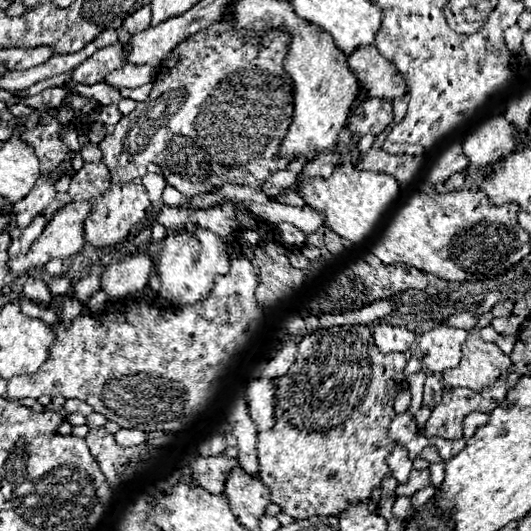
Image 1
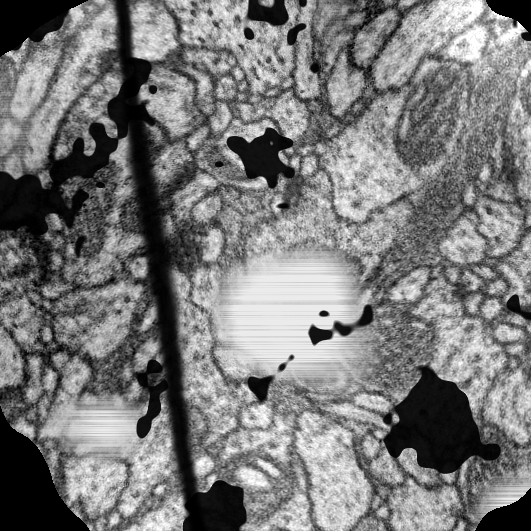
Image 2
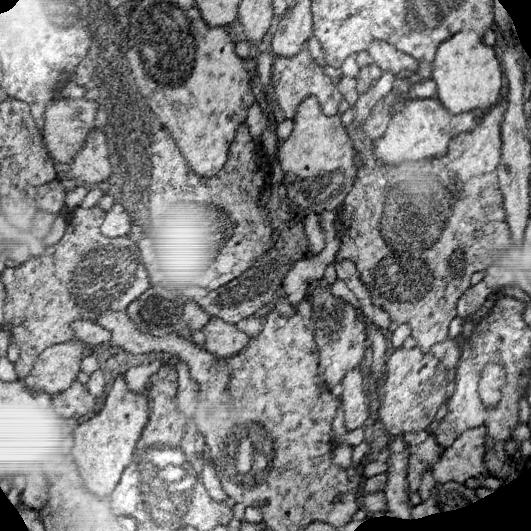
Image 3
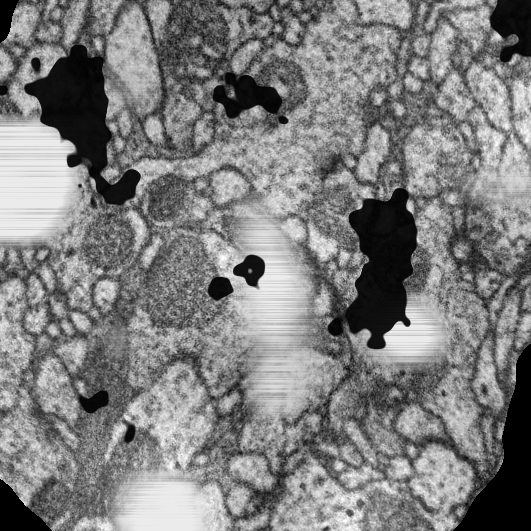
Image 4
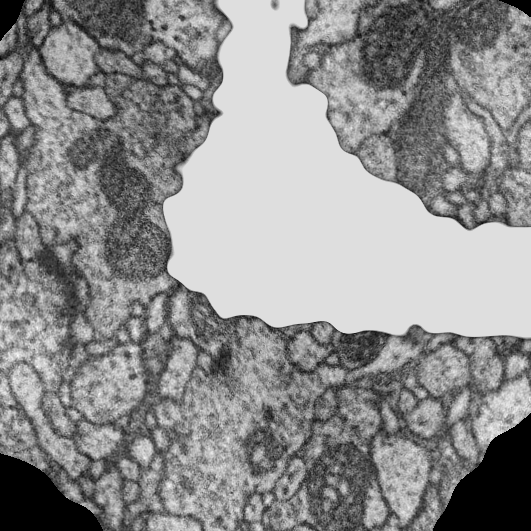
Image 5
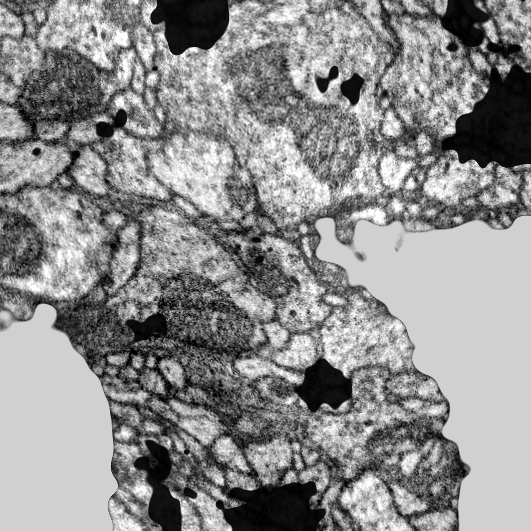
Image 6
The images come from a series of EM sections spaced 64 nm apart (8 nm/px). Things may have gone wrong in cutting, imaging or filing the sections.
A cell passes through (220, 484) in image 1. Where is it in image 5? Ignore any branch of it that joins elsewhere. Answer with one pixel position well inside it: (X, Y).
(426, 418)

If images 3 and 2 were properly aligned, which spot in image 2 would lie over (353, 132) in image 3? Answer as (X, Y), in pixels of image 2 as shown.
(219, 120)

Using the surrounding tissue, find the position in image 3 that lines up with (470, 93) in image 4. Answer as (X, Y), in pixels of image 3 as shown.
(438, 459)

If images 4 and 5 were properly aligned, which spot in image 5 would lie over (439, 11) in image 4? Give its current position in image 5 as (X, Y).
(118, 523)

